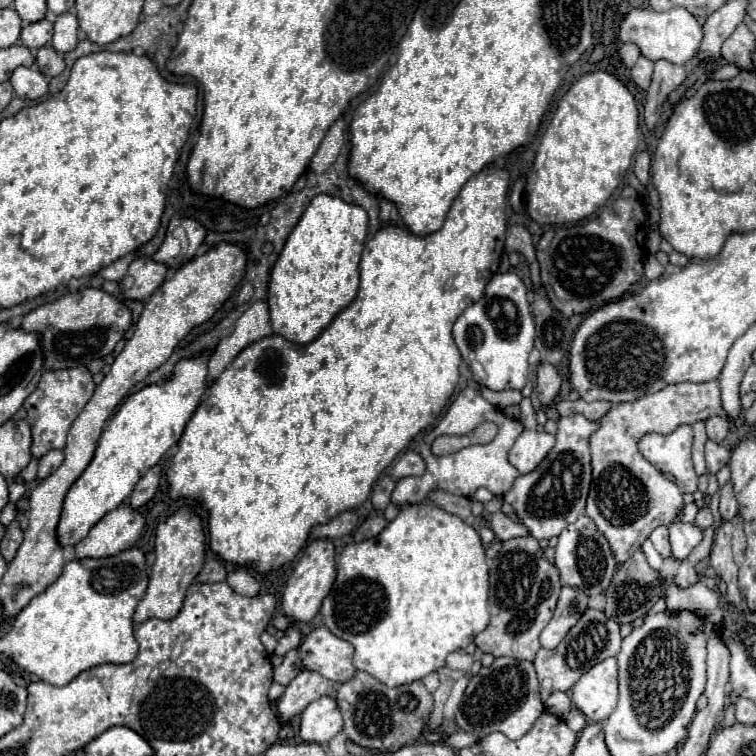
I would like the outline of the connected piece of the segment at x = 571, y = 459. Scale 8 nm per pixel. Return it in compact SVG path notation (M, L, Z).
M569 415L559 419L557 443L545 457L545 461L531 473L521 475L511 491L505 493L505 501L515 507L519 521L531 531L535 539L557 537L567 525L571 525L585 509L585 499L591 487L591 455L589 435L597 431L597 421L585 415Z

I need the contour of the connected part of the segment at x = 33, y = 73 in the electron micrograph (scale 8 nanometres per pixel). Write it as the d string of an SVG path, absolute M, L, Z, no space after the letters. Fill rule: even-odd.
M17 67L11 75L11 85L21 99L39 99L47 93L47 81L37 67Z

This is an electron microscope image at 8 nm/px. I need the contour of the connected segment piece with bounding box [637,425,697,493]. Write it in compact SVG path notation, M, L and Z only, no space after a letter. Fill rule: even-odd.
M681 425L669 435L643 435L637 443L637 449L657 471L675 475L681 493L695 493L697 473L691 463L691 445L693 429L689 425Z

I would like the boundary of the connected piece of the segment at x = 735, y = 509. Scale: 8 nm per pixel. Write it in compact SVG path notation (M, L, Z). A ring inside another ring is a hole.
M727 483L727 485L721 489L719 513L721 513L723 521L731 521L731 519L739 513L739 505L737 505L737 499L735 499L735 495L733 495L733 485L731 485L731 483Z

